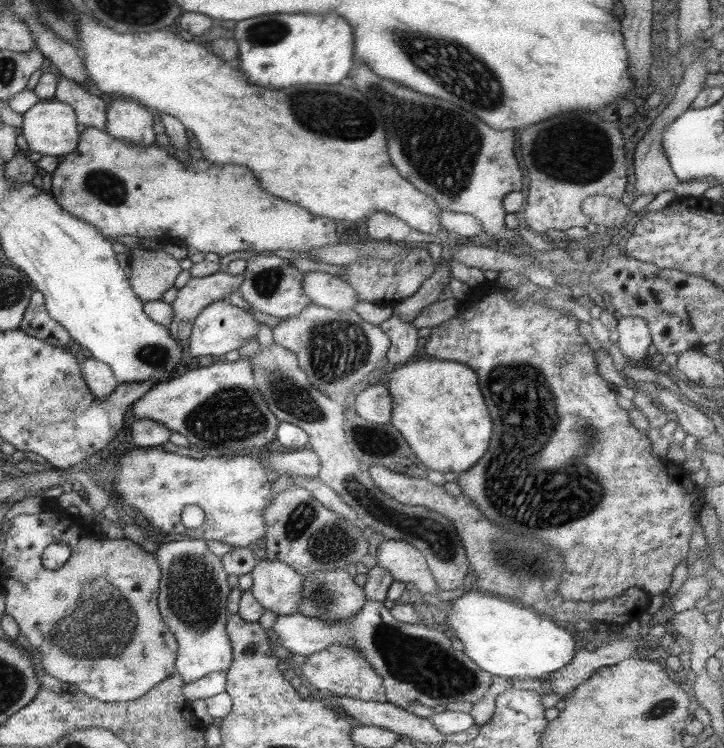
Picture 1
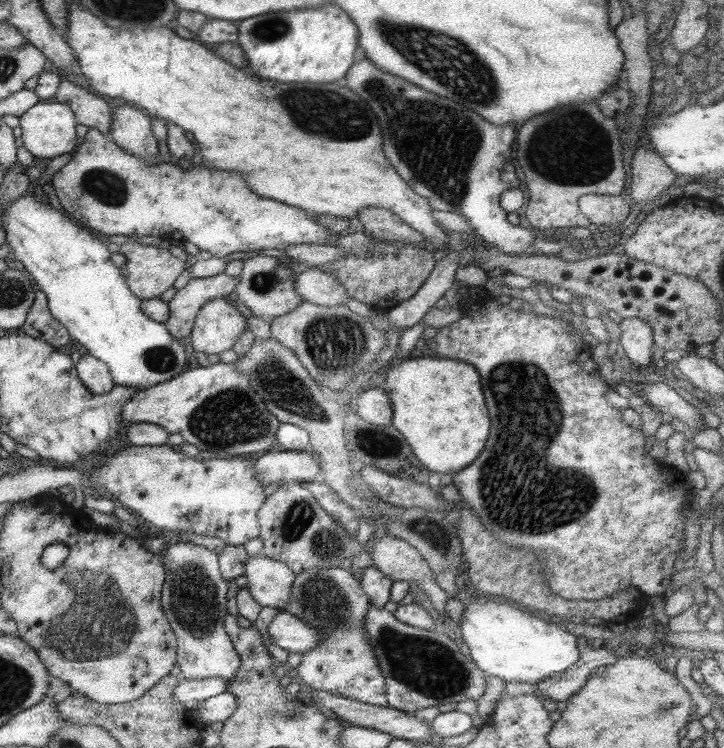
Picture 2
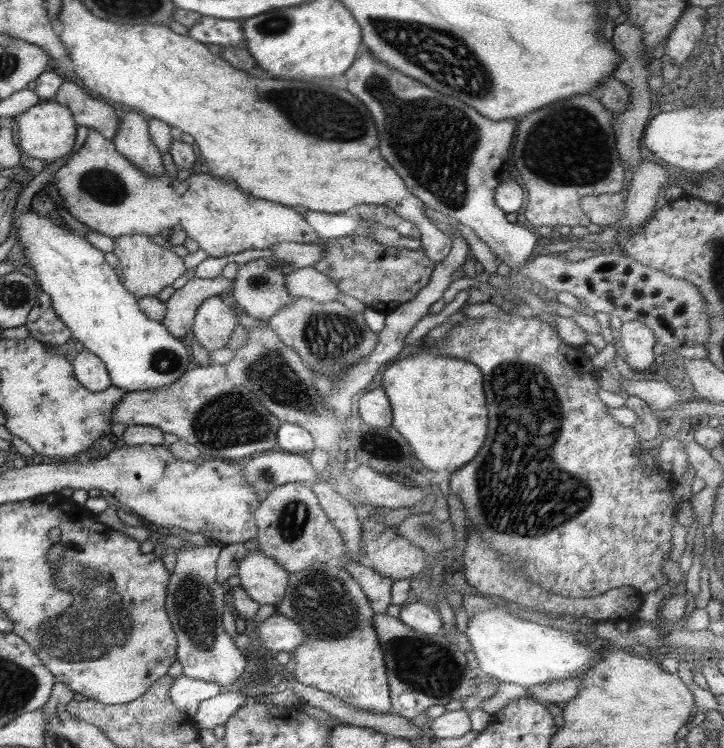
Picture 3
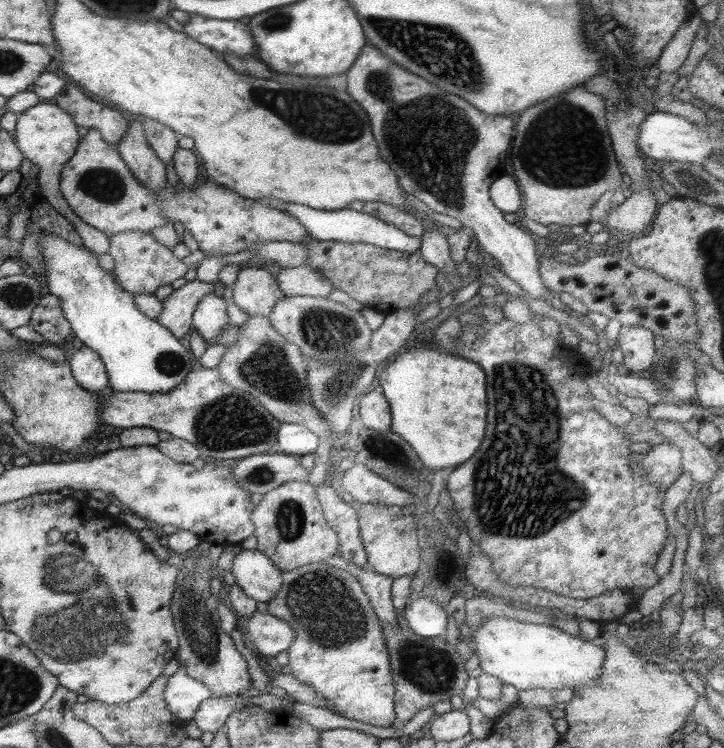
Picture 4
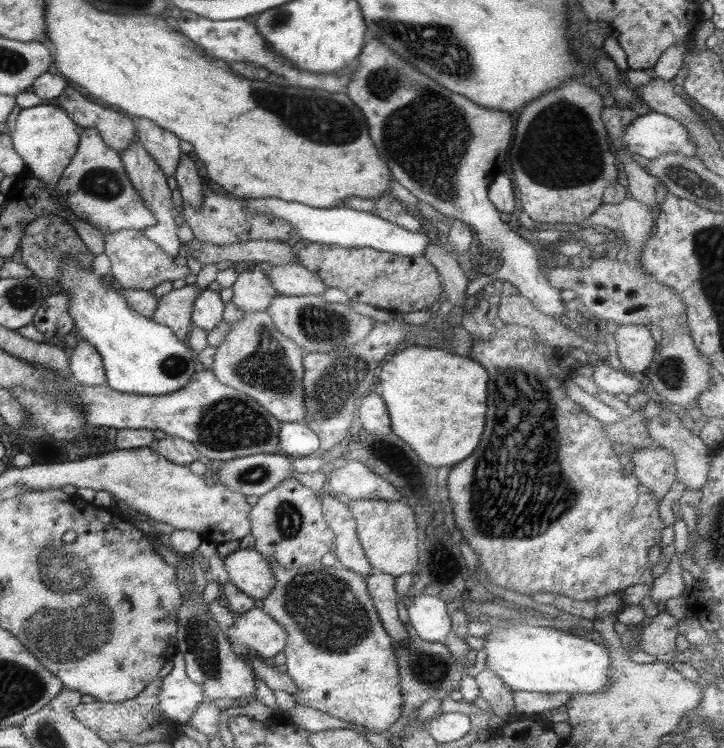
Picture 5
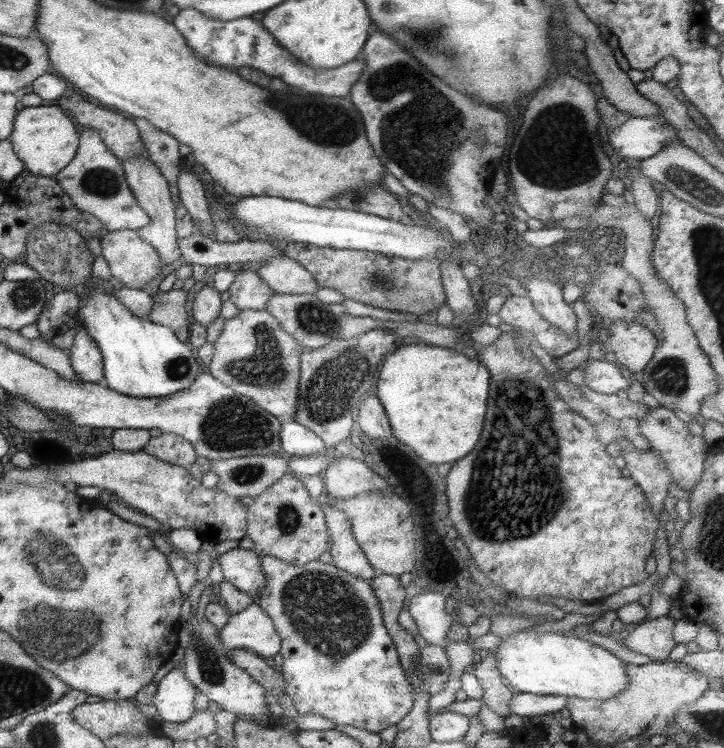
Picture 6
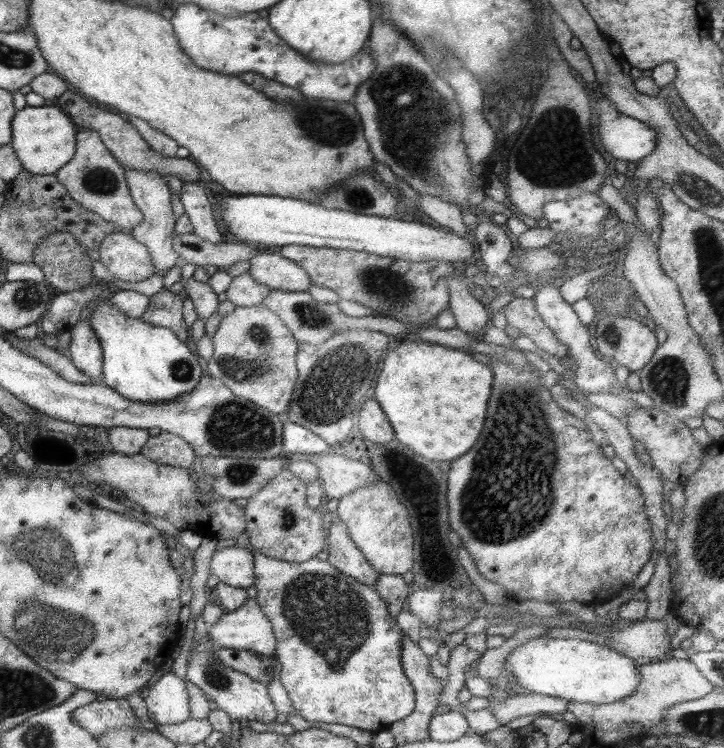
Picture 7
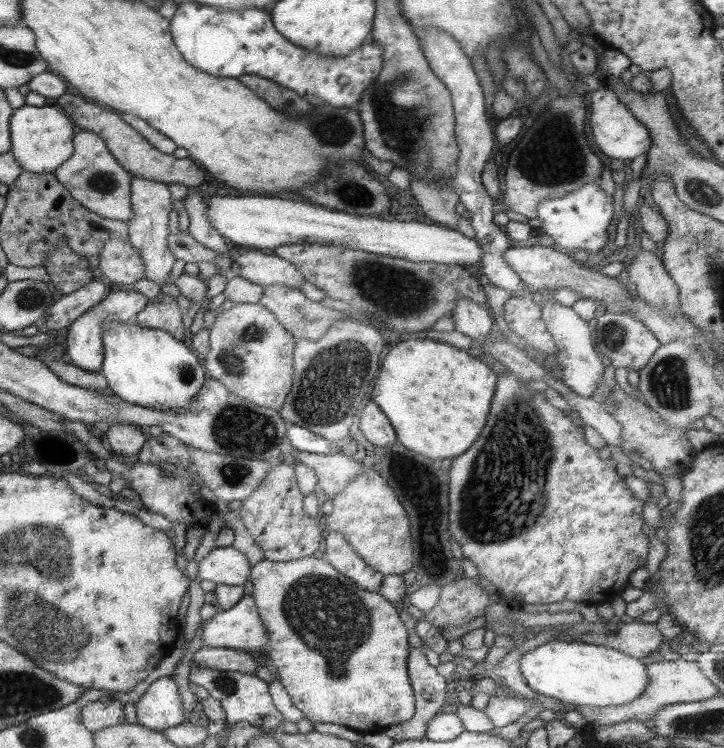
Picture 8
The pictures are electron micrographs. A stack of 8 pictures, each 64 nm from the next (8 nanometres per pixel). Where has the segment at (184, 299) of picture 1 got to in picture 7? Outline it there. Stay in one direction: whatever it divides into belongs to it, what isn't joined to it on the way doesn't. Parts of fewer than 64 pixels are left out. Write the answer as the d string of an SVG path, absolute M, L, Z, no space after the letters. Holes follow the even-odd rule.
M160 291L150 297L148 310L141 316L141 320L152 326L162 326L174 332L180 342L190 341L190 327L184 321L180 293Z

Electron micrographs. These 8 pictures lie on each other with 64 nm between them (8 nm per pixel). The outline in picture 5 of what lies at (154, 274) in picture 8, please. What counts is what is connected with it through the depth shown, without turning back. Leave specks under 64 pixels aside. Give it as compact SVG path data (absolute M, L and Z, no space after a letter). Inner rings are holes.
M137 140L132 141L129 147L126 147L121 152L121 159L123 160L124 168L132 181L132 188L138 191L138 194L144 200L146 208L150 209L150 212L154 214L156 218L156 225L148 228L142 232L148 240L156 243L170 258L176 258L179 256L180 251L180 240L178 239L177 233L179 231L175 224L175 208L172 201L172 192L168 187L167 176L163 173L162 168L158 166L158 163L150 156L150 153L144 148L144 145Z

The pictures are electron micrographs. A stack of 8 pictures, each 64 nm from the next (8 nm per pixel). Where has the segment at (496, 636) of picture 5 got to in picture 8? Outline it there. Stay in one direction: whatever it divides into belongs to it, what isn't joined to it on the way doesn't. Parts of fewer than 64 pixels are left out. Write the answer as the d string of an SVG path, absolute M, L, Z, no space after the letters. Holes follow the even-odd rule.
M560 639L536 646L519 658L520 672L535 693L575 706L624 706L646 690L646 660L632 658L607 646Z

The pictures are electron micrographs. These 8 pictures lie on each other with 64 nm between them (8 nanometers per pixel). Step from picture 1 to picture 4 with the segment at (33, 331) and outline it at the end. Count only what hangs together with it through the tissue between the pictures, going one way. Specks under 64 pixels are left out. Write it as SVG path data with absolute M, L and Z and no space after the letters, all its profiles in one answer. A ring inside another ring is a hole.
M50 293L38 302L29 319L32 330L44 337L44 344L60 344L65 342L68 336L73 335L70 323L64 318L59 307L59 298Z

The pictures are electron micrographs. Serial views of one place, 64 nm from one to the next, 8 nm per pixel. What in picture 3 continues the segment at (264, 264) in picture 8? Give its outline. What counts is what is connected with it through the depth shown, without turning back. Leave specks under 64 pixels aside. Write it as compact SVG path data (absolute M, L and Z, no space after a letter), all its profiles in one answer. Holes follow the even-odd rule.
M313 267L296 269L285 275L285 281L293 297L309 298L314 302L334 302L341 292L332 278Z

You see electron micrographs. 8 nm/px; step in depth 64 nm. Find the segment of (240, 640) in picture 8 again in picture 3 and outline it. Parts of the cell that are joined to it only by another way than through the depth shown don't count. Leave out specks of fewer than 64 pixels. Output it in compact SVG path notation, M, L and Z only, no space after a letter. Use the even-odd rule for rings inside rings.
M276 612L268 619L258 623L256 634L260 638L260 644L272 652L289 652L297 649L305 642L307 634L303 628L293 620Z

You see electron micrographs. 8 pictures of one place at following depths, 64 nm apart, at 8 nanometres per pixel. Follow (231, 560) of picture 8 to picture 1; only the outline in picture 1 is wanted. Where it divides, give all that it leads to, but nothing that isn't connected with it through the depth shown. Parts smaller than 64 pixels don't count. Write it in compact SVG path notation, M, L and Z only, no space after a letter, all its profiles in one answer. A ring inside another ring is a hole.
M258 561L250 572L253 585L250 592L268 610L279 615L294 614L301 604L305 575L298 574L285 562Z

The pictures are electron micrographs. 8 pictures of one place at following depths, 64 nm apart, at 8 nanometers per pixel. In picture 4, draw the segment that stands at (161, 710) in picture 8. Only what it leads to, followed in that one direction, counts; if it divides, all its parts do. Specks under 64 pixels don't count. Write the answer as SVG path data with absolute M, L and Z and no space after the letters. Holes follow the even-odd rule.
M179 659L178 662L178 671L168 678L164 700L176 718L189 722L196 715L200 704L212 697L212 692L208 686L188 677L184 662Z

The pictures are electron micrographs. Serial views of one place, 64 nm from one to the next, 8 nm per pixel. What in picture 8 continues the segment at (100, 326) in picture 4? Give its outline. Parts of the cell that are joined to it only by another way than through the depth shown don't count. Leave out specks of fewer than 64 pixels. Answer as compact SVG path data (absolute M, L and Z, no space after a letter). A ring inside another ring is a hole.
M110 322L102 324L104 329L104 358L100 372L106 377L109 389L118 397L133 405L145 406L161 411L180 411L191 408L193 398L207 379L203 362L189 349L187 341L176 340L164 330L154 330L138 326L135 322Z

